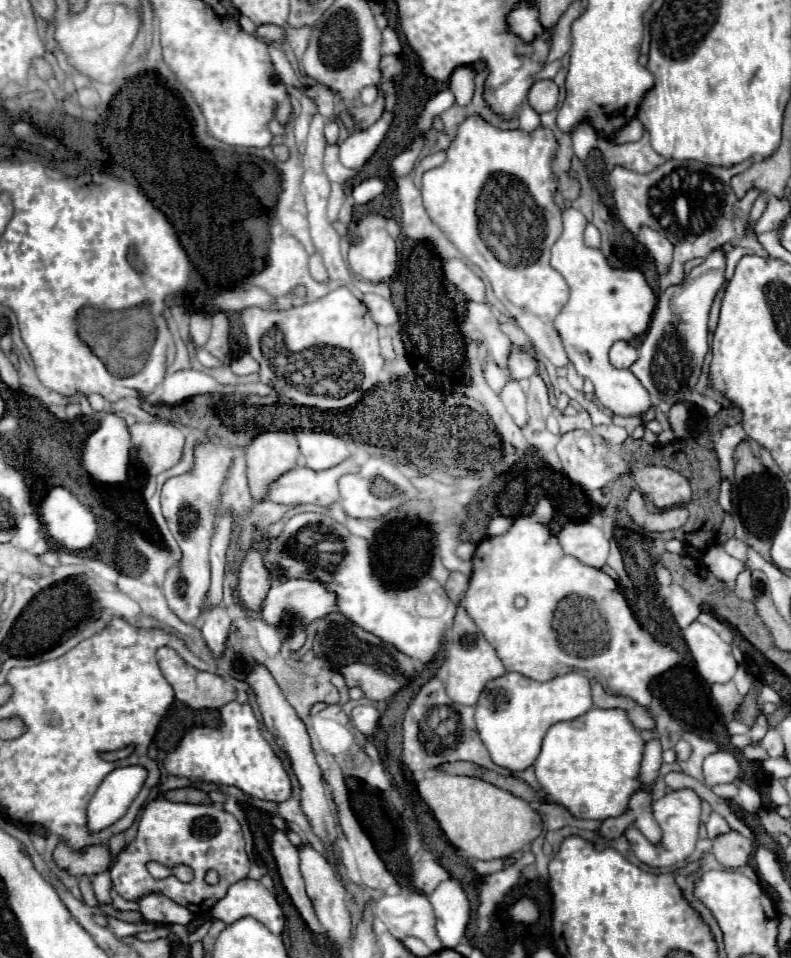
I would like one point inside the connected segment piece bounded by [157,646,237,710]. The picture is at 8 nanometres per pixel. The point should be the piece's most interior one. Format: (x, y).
(196, 689)

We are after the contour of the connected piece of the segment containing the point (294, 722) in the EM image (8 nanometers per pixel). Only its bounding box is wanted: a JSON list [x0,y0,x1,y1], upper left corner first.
[247,666,337,844]

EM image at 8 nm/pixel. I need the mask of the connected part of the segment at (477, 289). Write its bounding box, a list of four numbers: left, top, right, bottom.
[443,260,485,302]

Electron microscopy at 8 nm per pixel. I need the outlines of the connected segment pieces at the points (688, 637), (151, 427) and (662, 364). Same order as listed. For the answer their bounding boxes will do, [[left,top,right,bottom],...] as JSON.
[[683,620,737,684],[129,422,183,476],[629,248,725,404]]

